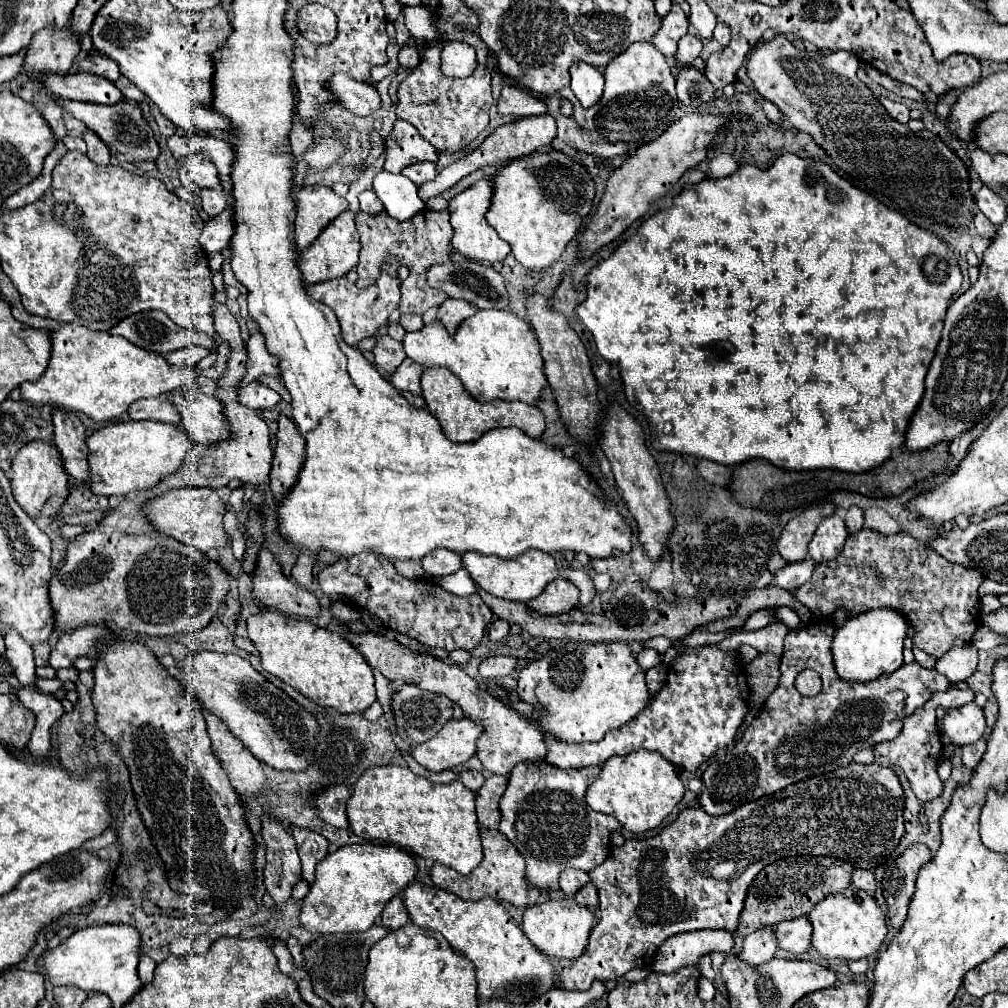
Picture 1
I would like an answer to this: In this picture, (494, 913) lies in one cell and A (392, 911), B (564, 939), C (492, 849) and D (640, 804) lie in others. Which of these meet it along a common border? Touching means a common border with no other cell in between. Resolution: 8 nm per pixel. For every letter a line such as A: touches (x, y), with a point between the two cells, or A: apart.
A: touches (405, 907)
B: touches (535, 945)
C: touches (464, 898)
D: apart

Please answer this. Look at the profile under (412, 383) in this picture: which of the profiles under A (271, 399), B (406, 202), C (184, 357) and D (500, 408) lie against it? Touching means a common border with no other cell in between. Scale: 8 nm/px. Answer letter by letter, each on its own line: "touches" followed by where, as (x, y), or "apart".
A: apart
B: apart
C: apart
D: touches (420, 381)

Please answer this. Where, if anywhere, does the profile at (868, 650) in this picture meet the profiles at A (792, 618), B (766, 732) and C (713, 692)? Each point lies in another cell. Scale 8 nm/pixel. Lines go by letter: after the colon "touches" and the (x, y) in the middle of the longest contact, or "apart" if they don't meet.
A: apart
B: touches (853, 681)
C: apart

